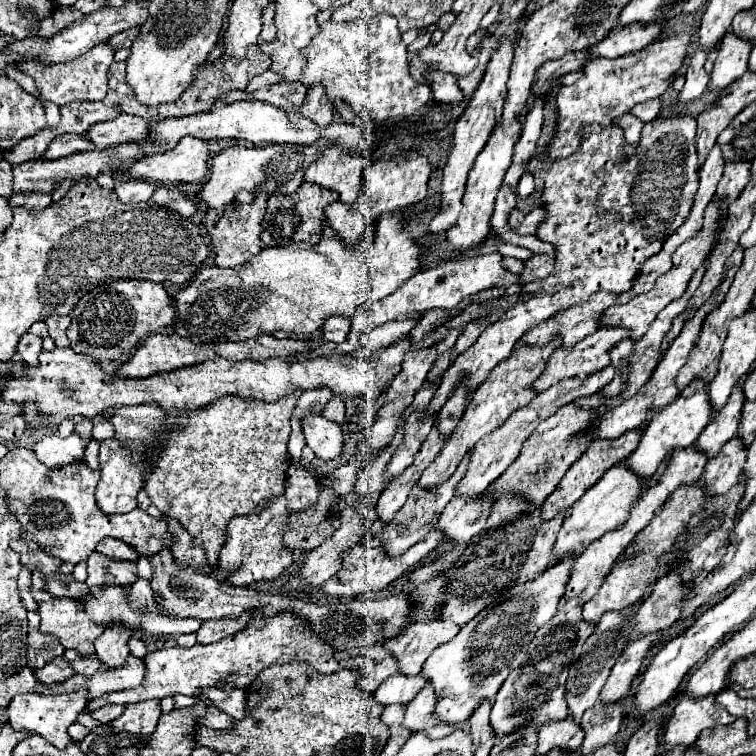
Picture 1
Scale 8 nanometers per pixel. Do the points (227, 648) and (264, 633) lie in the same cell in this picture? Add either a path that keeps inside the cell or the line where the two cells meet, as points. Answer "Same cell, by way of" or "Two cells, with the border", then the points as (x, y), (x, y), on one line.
Same cell, by way of (248, 653)

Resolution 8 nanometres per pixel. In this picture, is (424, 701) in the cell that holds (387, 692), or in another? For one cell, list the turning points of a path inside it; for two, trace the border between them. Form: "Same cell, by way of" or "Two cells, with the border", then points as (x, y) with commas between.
Two cells, with the border (406, 705), (428, 685)

